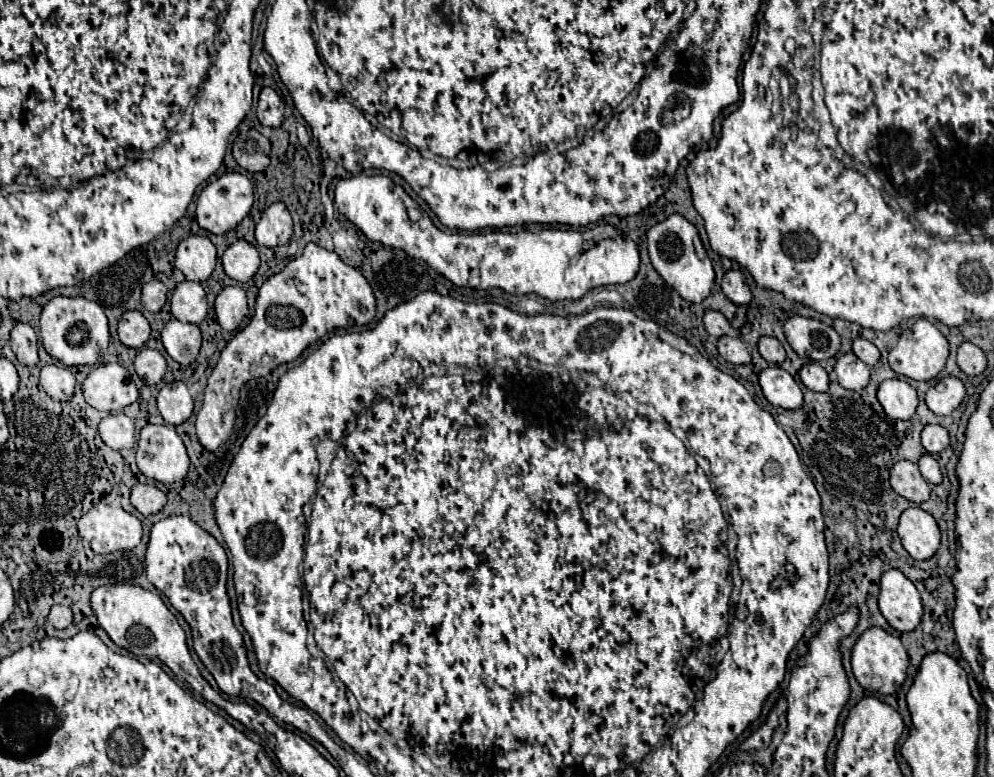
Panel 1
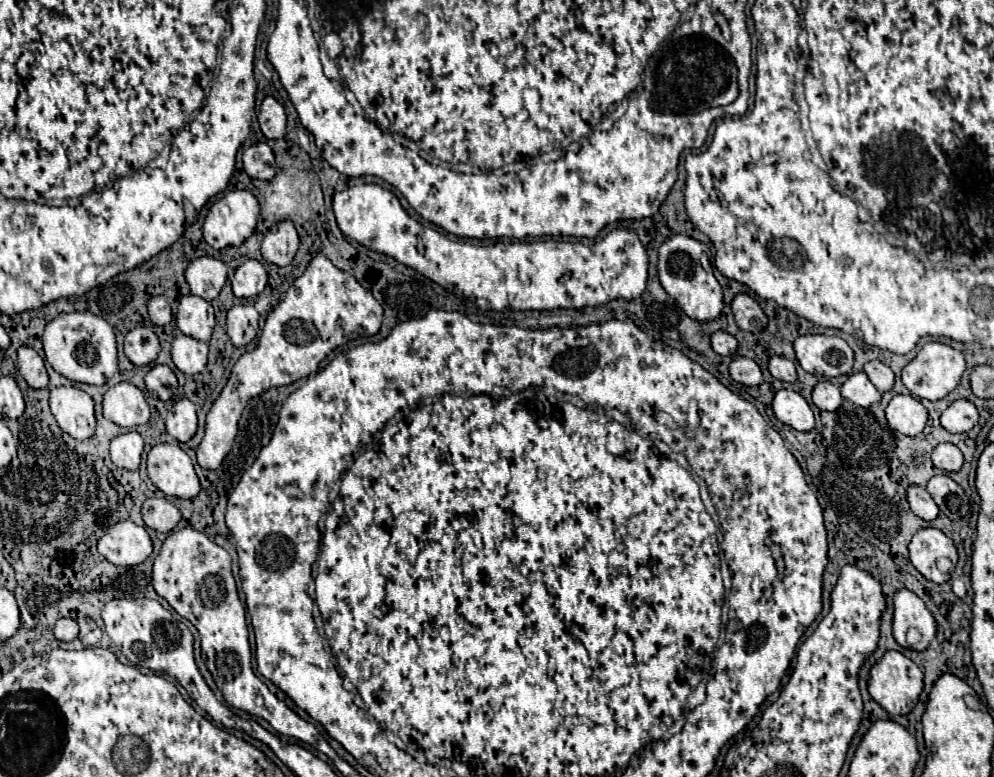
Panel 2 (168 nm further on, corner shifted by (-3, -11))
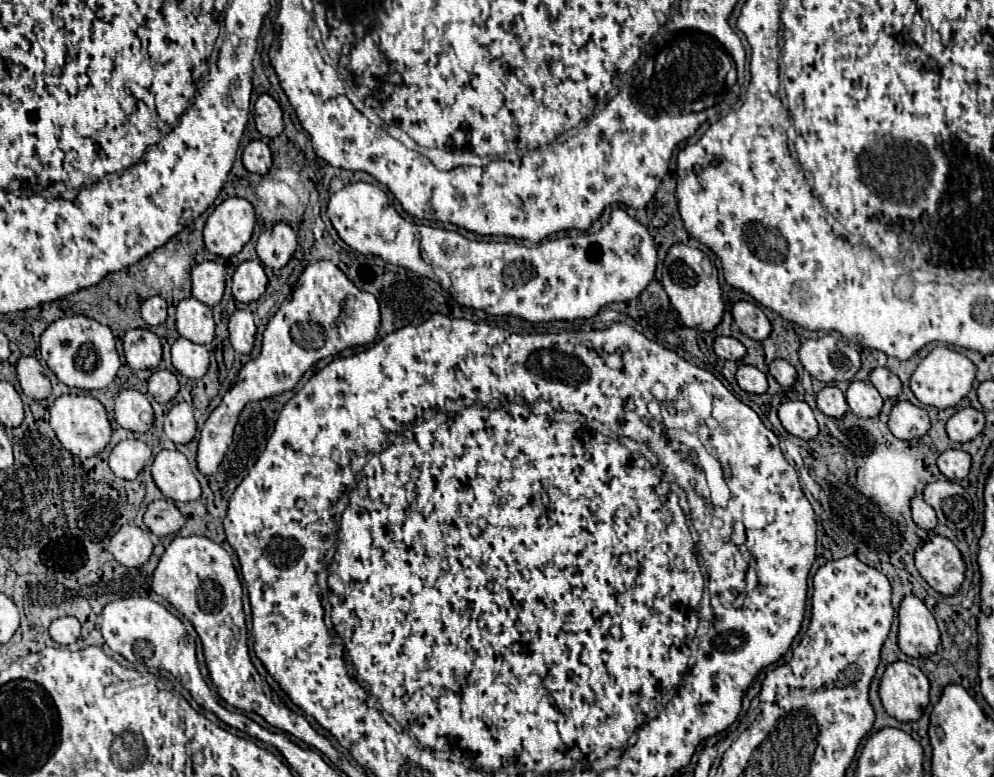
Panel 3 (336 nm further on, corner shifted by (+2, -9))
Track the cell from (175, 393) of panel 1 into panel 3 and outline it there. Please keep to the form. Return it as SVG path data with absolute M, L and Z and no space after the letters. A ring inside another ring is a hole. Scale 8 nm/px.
M185 401L173 405L169 409L169 413L165 415L163 431L175 445L189 443L197 433L197 425L195 425L195 417L193 417L193 405L189 405Z

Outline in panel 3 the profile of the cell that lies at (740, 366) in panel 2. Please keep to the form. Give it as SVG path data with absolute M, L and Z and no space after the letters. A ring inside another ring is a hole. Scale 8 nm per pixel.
M739 365L737 373L735 373L735 379L739 383L739 387L747 393L765 393L767 391L767 379L765 379L765 373L761 373L757 367L753 365Z

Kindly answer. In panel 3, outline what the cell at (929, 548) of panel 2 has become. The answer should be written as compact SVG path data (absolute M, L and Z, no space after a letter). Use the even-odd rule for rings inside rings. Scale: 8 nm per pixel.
M931 533L915 549L915 567L941 595L953 595L965 575L965 563L951 539Z

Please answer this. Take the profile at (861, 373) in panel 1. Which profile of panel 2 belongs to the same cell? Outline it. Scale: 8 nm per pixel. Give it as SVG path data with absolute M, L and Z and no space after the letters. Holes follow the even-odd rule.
M852 373L848 377L848 381L842 385L842 397L860 407L870 407L874 403L880 403L880 399L882 399L882 395L870 383L866 373Z

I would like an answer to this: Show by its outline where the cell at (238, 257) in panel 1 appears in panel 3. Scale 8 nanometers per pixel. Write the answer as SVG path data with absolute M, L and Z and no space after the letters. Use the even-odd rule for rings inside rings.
M243 261L233 273L233 297L241 303L251 303L265 293L267 275L257 261Z

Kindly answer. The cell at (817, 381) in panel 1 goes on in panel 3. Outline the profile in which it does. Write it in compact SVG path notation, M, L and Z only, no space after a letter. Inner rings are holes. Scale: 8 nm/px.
M827 385L817 393L817 407L827 417L843 417L843 413L847 411L847 401L835 385Z

